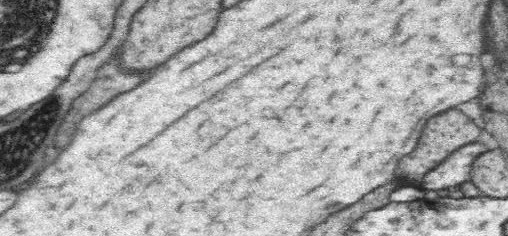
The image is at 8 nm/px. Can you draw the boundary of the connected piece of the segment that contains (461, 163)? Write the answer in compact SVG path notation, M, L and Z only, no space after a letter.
M472 143L472 145L460 147L448 159L444 159L444 163L440 163L432 171L428 171L422 177L420 187L428 189L428 191L430 189L440 191L440 189L448 189L448 187L454 187L454 185L468 181L472 161L474 161L476 155L486 151L488 151L488 147L484 143L480 143L480 145Z

